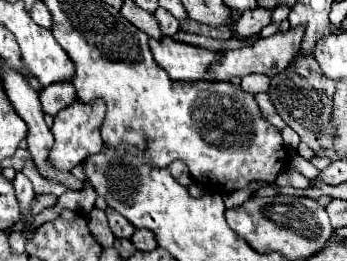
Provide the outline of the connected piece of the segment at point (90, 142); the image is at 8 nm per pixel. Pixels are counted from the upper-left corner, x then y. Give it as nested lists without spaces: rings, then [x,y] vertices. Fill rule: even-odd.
[[[94,100],[90,104],[86,102],[72,102],[70,106],[66,106],[64,110],[60,110],[54,116],[54,126],[52,126],[52,134],[54,134],[54,146],[50,150],[50,164],[54,164],[58,170],[72,170],[74,166],[82,164],[82,160],[86,156],[98,154],[104,146],[102,138],[100,138],[100,126],[106,114],[106,104],[104,100]]]

